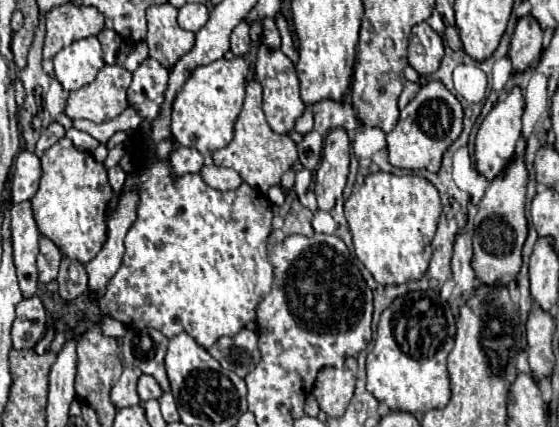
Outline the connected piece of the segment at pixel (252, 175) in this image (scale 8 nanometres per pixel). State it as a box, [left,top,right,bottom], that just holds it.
[213,80,297,192]

